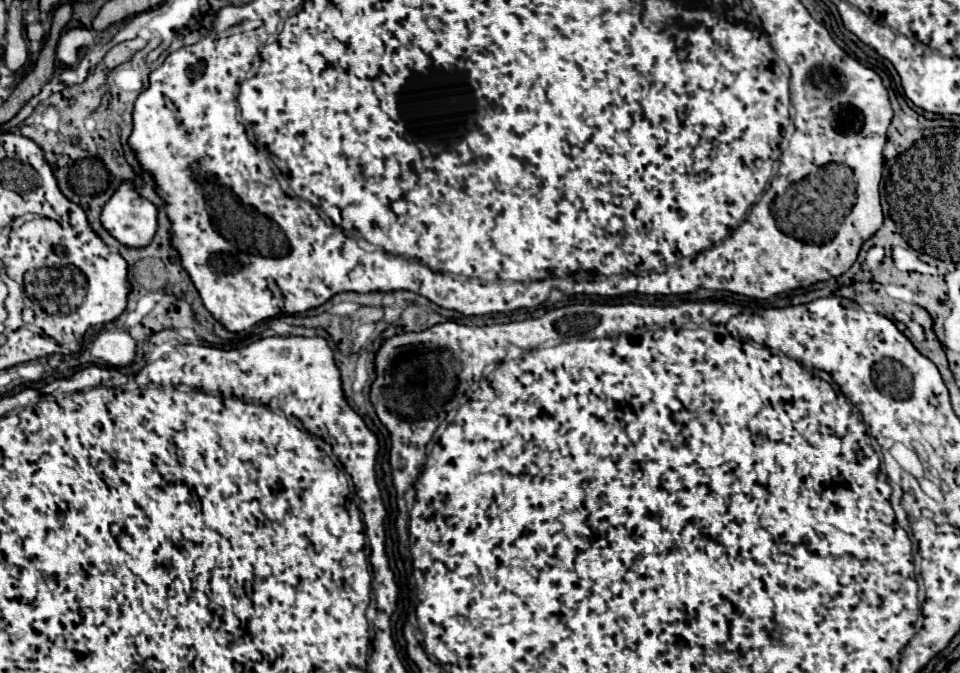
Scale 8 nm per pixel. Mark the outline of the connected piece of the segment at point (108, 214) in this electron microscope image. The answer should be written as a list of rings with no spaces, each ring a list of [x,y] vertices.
[[[122,182],[104,206],[100,222],[120,244],[144,248],[156,234],[156,206],[138,196],[132,184]]]

